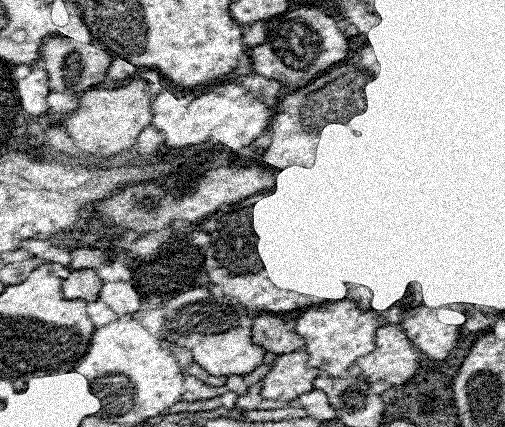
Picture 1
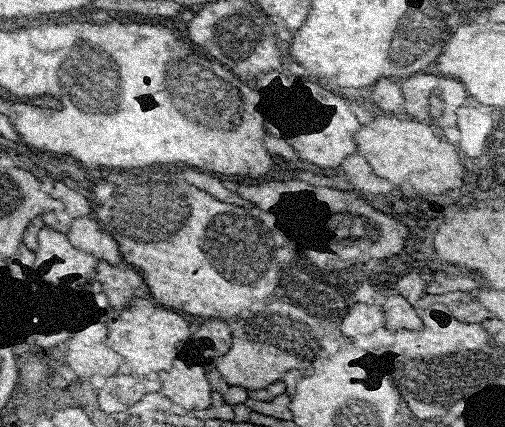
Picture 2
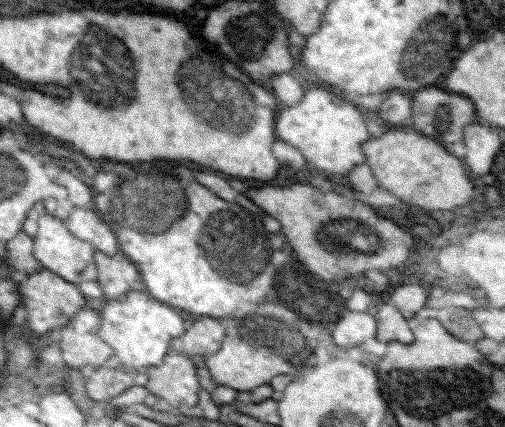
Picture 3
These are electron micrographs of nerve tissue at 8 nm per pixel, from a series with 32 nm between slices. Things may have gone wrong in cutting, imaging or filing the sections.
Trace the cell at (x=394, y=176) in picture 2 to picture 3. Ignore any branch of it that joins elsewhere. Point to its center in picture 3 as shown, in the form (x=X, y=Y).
(x=418, y=171)

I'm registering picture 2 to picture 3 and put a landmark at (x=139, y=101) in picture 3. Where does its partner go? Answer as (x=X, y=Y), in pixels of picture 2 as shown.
(x=131, y=110)

